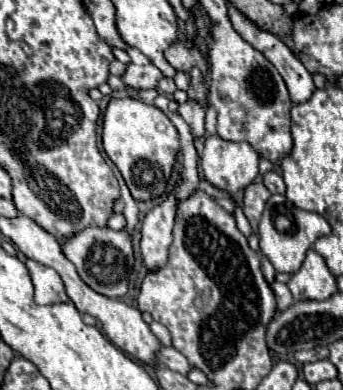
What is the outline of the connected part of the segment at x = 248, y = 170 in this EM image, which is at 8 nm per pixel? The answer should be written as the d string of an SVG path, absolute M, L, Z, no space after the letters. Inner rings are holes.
M217 135L207 137L201 155L205 179L229 195L243 191L257 179L259 155L249 143L227 143Z

